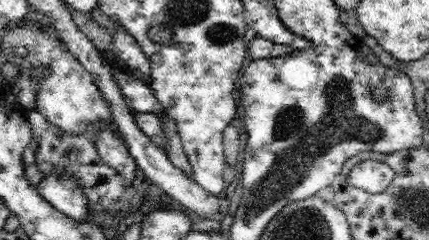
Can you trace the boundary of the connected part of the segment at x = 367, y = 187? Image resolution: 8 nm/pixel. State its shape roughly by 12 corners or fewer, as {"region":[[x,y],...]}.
{"region":[[375,159],[356,163],[345,185],[382,193],[393,168]]}

